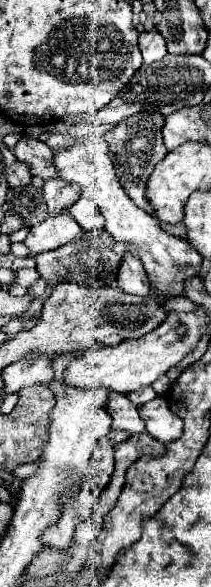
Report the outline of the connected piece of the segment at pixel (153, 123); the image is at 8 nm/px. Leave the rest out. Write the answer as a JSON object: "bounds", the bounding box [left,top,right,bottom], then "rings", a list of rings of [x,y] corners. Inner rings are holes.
{"bounds":[105,111,169,215],"rings":[[[143,111],[139,115],[131,115],[131,119],[123,119],[123,123],[117,123],[111,131],[105,133],[105,141],[109,145],[109,155],[113,159],[115,171],[119,175],[119,181],[125,189],[125,193],[133,199],[133,203],[141,209],[145,209],[147,213],[153,215],[153,209],[149,207],[147,199],[145,199],[145,181],[149,177],[149,173],[153,171],[153,167],[169,153],[165,143],[163,143],[163,129],[165,117],[153,111]]]}

